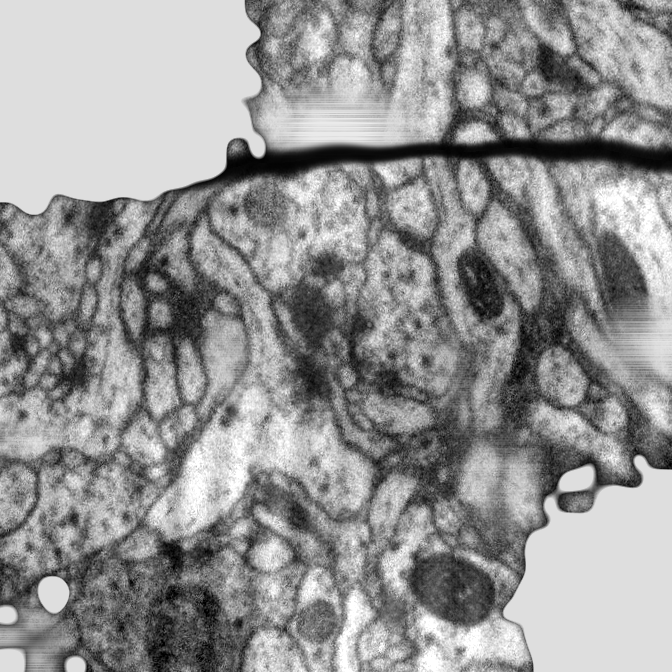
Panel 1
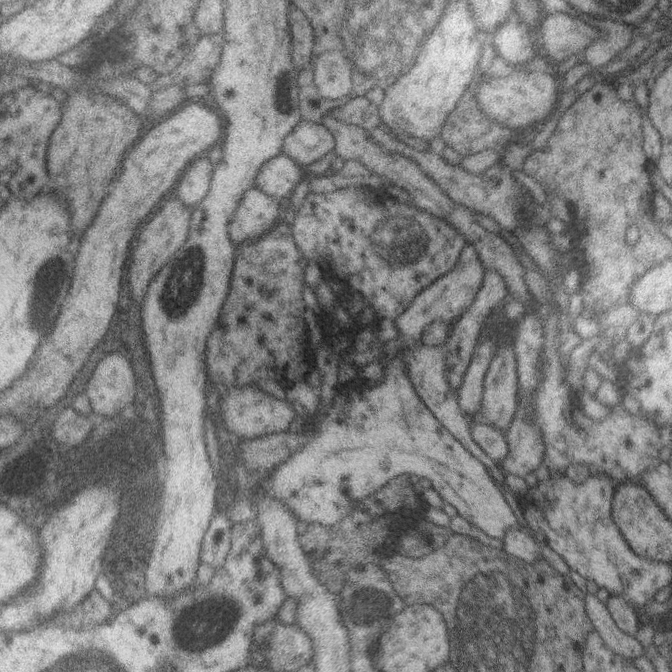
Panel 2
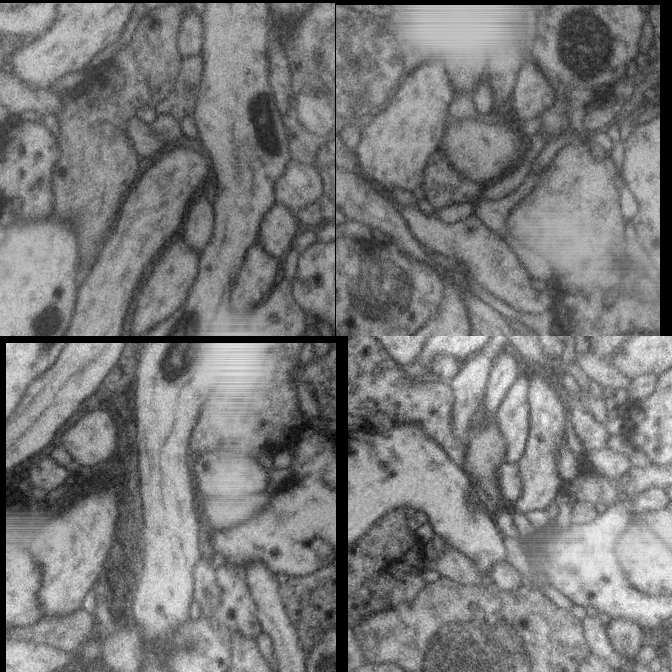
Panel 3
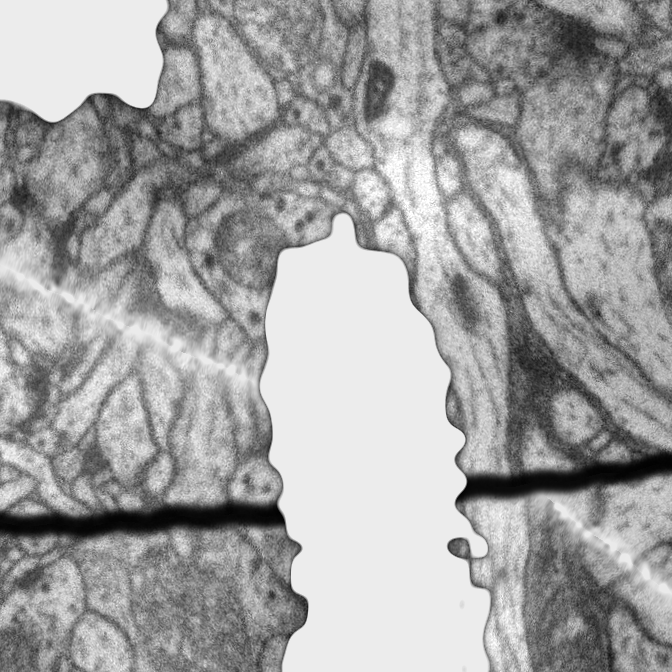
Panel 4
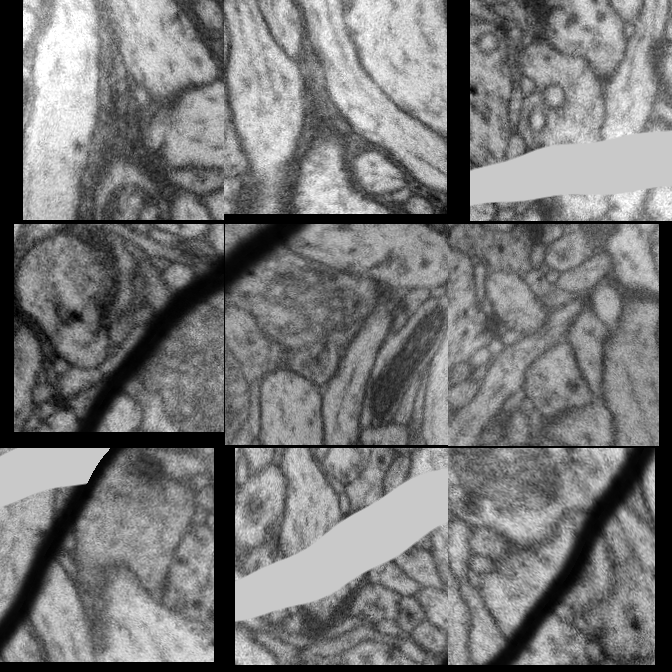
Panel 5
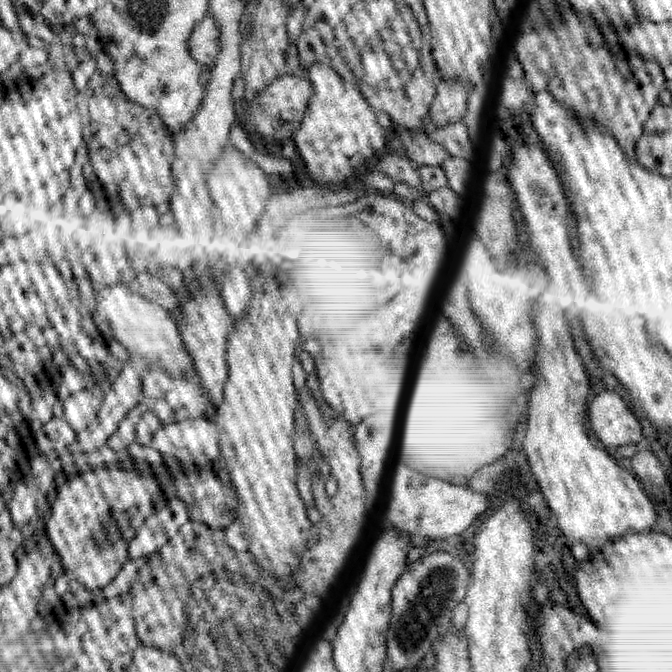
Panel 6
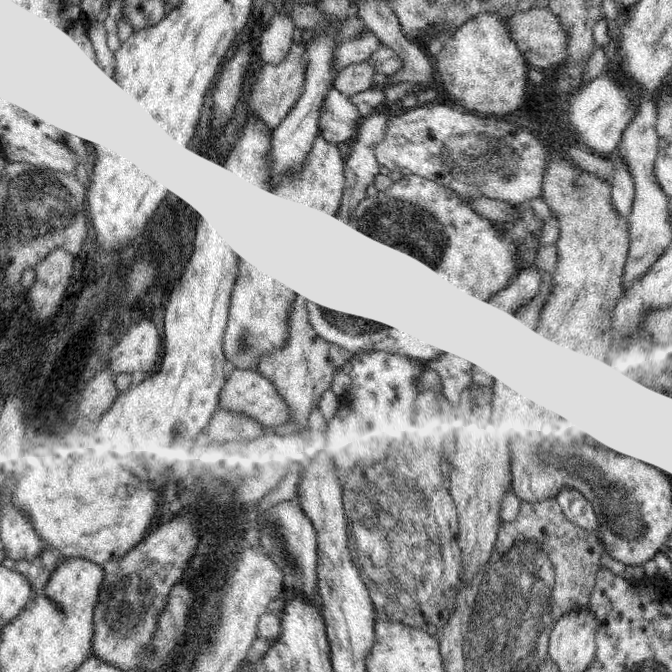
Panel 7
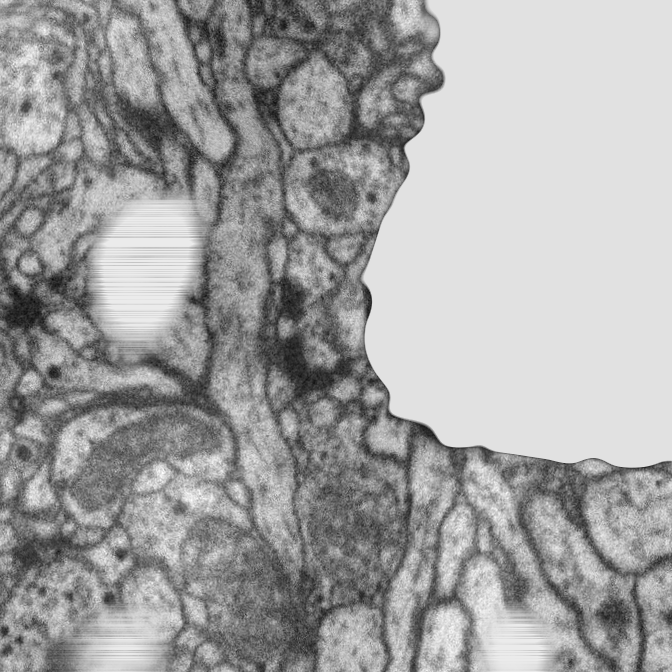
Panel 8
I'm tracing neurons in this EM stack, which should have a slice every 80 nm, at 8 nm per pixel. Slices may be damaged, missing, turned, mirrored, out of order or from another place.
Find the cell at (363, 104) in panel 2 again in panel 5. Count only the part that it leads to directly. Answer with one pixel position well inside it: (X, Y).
(386, 573)

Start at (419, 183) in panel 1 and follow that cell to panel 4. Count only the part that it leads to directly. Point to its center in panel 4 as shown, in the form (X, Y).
(396, 247)

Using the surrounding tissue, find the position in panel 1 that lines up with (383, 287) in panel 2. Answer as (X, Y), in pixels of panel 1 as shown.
(280, 261)

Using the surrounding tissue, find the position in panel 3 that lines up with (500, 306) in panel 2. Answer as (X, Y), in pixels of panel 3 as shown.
(508, 352)

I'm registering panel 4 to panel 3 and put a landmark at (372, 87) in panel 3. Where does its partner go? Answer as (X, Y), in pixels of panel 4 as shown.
(262, 34)

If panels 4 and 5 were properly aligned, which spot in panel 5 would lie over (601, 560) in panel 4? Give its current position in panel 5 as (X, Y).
(170, 161)

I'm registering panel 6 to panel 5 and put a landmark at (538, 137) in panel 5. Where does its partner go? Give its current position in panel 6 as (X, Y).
(104, 174)

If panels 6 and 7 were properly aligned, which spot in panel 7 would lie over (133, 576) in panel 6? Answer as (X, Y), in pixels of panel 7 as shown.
(598, 554)

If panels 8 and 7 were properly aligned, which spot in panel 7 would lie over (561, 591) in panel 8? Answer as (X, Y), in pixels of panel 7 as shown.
(180, 568)

